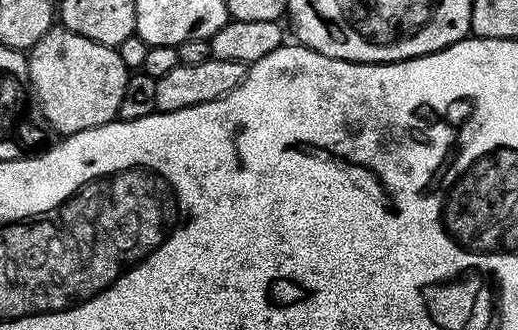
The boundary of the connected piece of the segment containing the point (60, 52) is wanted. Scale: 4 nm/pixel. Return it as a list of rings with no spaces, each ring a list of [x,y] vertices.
[[[55,27],[28,51],[29,88],[42,116],[58,135],[95,129],[115,120],[128,70],[117,49],[92,43],[84,35]]]

